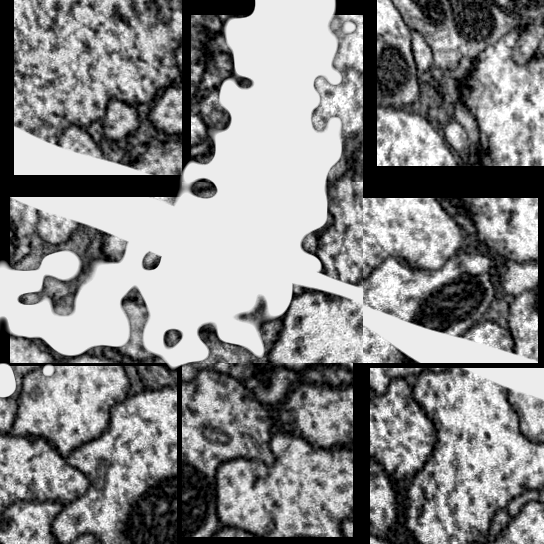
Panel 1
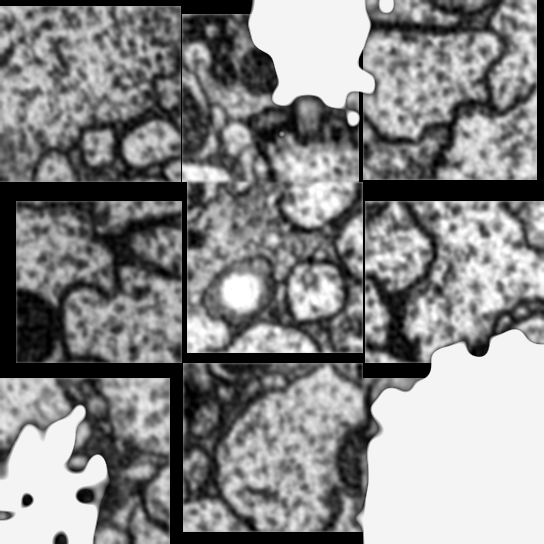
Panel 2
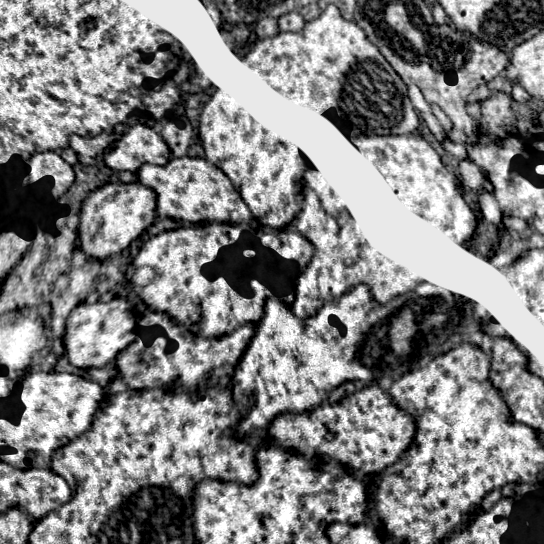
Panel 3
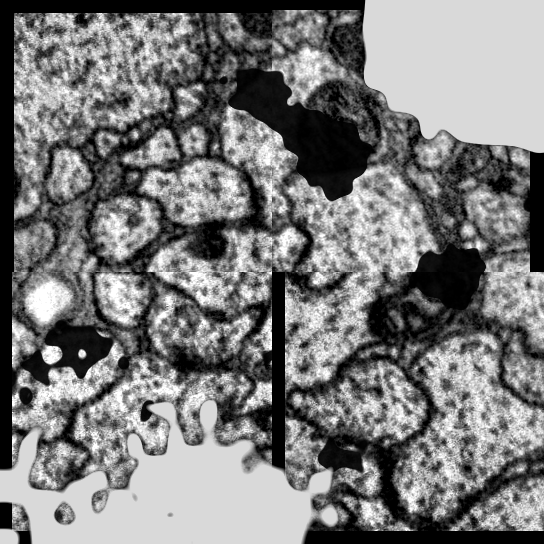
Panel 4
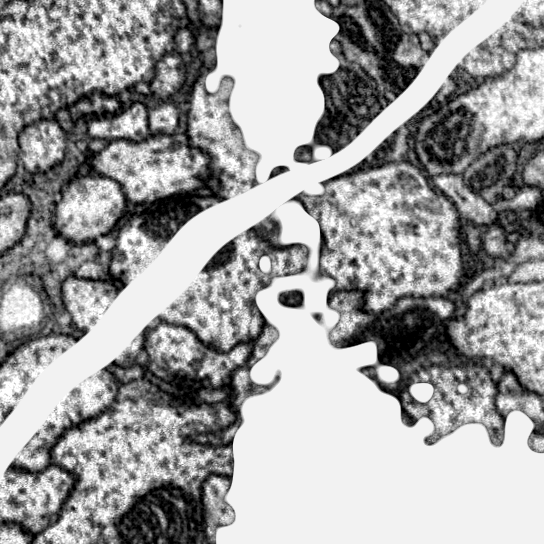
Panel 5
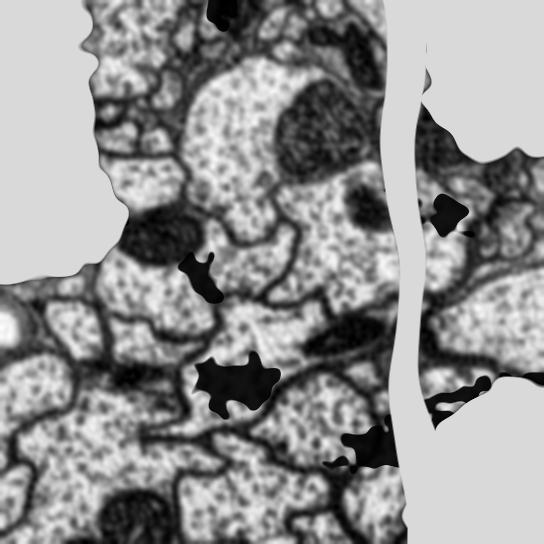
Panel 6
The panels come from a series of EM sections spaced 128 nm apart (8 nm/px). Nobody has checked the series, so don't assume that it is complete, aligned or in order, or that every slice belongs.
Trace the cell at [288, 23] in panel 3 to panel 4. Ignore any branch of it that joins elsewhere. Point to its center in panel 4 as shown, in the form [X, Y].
[272, 48]

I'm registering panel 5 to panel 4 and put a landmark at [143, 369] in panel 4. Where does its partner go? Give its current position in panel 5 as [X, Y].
[144, 395]

